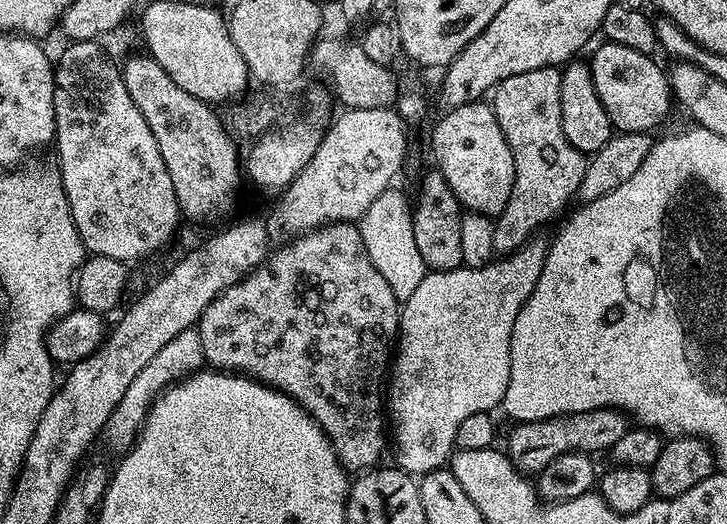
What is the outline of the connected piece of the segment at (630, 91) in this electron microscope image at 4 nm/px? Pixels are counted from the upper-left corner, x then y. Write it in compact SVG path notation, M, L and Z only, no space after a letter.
M611 42L601 43L601 48L590 59L594 90L598 90L598 98L610 118L616 132L647 132L651 133L668 116L668 111L674 108L672 86L667 71L655 64L652 56L642 54L638 50L630 50L630 46L622 46Z

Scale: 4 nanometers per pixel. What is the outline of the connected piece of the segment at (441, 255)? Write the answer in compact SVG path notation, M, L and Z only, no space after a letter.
M429 170L420 180L420 189L414 192L414 207L412 209L412 225L414 226L414 243L418 245L418 254L422 254L425 269L434 272L449 272L461 267L462 258L462 218L461 209L454 190L442 178L442 174Z

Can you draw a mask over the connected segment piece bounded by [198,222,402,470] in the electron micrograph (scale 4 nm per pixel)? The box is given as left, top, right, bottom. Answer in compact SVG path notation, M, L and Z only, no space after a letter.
M355 223L321 224L319 228L295 237L291 242L277 247L260 267L253 269L243 280L232 284L200 315L198 331L202 338L204 359L213 369L251 376L252 379L267 384L269 388L277 388L297 404L300 404L318 422L318 426L328 435L336 457L345 470L372 470L381 463L380 455L384 452L384 432L386 436L386 396L382 389L386 384L386 373L390 368L390 357L398 343L400 334L401 301L396 299L394 290L390 290L390 282L378 274L374 262L366 254L366 246L362 242L362 234Z

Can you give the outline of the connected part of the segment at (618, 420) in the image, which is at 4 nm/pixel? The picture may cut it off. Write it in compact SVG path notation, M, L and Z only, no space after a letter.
M599 408L589 412L570 412L555 416L552 420L539 420L529 424L517 423L516 428L508 436L507 459L512 461L519 472L539 474L542 469L567 452L607 453L626 434L630 420L619 408Z

